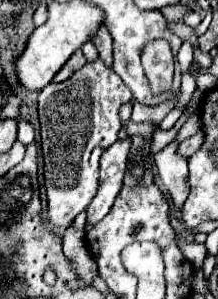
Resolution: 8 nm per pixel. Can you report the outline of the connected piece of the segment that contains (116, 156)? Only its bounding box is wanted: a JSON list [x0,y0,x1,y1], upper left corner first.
[87,139,131,225]

